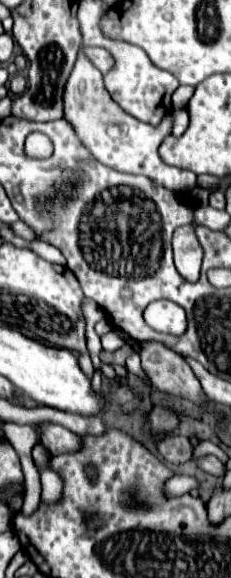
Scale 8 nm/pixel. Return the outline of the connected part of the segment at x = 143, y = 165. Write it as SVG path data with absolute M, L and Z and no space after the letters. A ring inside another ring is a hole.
M83 45L79 51L79 57L73 65L73 71L67 79L65 91L63 91L63 119L67 119L69 125L73 125L75 135L79 137L81 145L89 151L91 157L99 159L103 165L129 173L129 175L145 175L151 181L159 183L165 189L171 191L183 191L197 185L197 175L191 171L183 171L177 167L169 167L159 157L159 145L165 137L171 135L173 129L173 115L167 113L161 123L149 125L141 123L139 119L131 117L129 113L123 113L119 105L113 101L113 97L107 93L101 71L89 61L89 57L83 53Z

